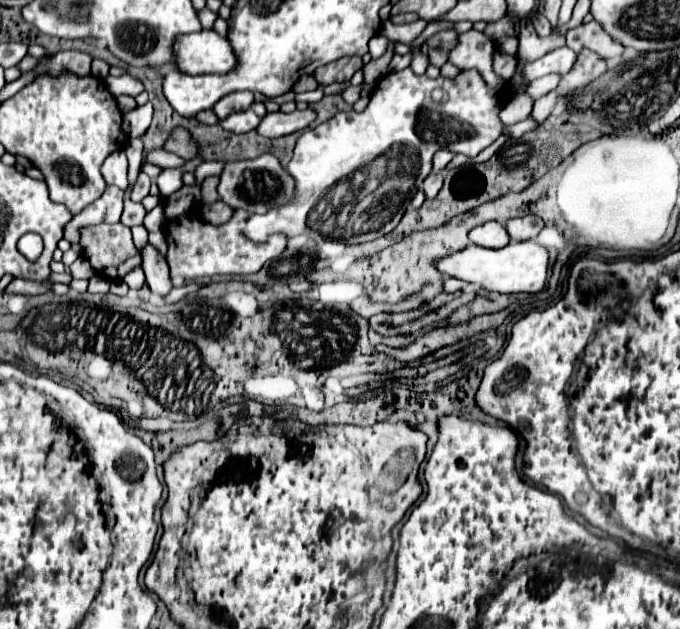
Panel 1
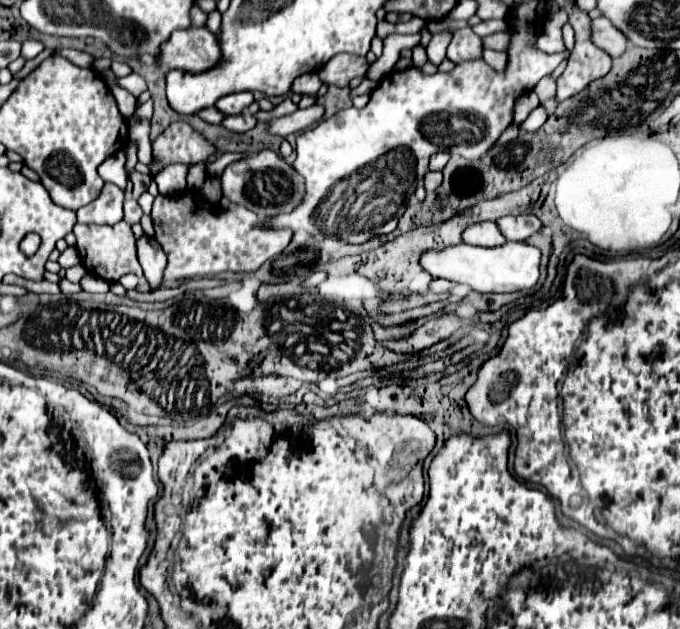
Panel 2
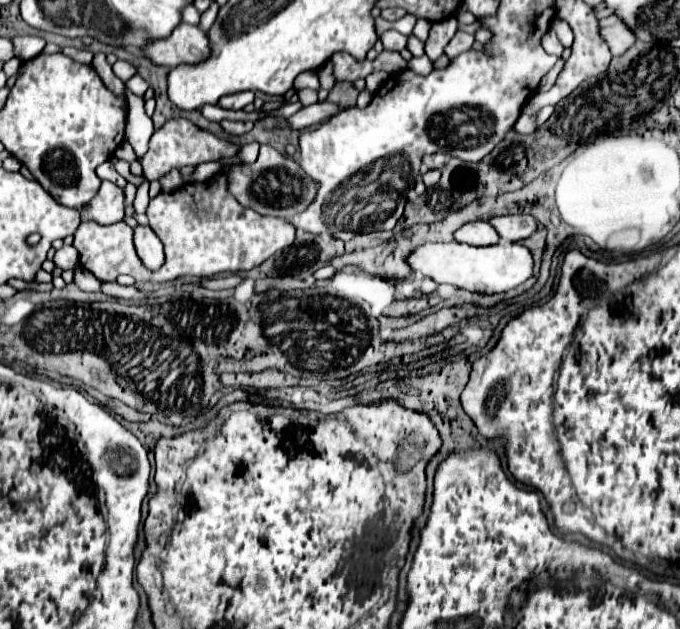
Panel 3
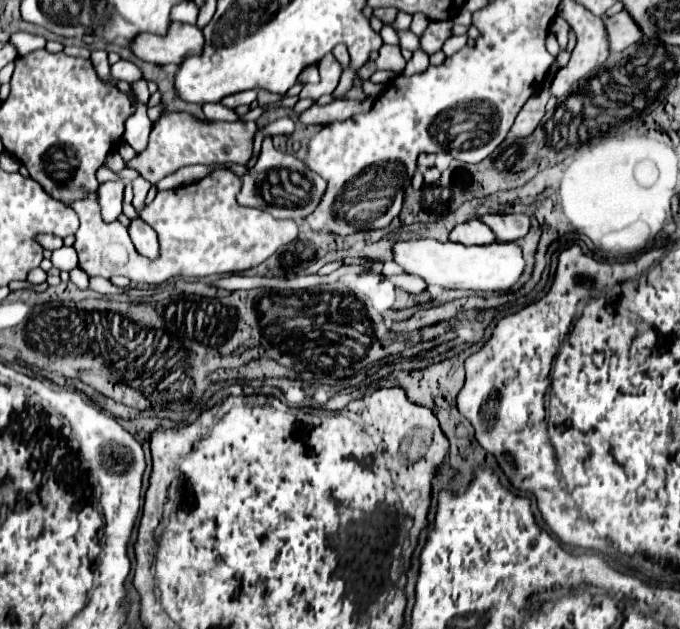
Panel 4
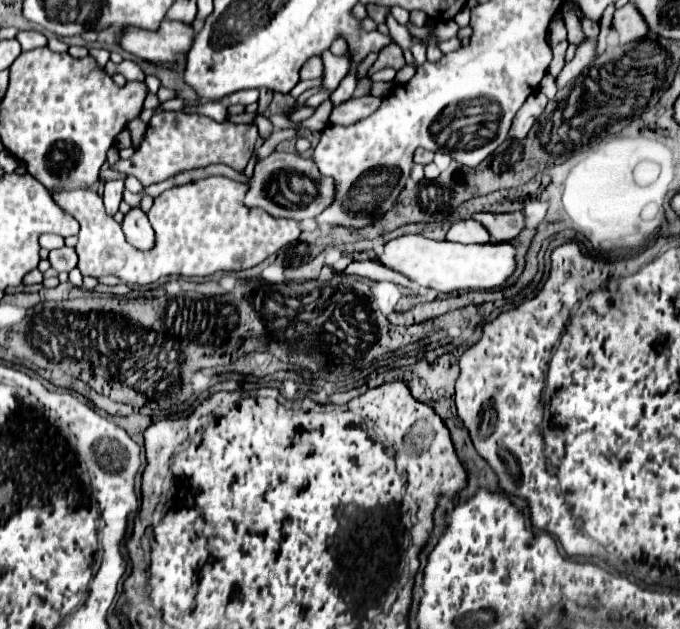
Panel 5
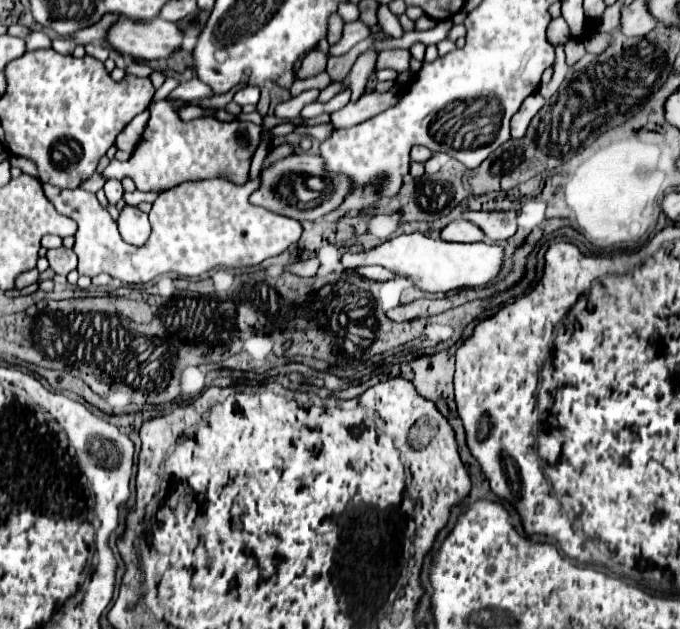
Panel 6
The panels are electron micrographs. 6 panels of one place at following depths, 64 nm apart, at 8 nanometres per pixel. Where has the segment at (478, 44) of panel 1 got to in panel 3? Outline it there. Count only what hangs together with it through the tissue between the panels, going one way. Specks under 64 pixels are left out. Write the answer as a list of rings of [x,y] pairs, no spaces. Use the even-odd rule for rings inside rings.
[[[456,32],[454,38],[448,42],[448,46],[444,48],[444,54],[448,58],[456,58],[460,52],[466,52],[470,50],[474,44],[474,36],[472,34],[466,34],[466,32]]]

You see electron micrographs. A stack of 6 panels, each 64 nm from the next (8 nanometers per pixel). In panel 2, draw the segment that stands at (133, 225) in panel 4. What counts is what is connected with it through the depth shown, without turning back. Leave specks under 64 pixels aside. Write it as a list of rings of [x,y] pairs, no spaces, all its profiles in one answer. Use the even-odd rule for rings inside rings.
[[[142,236],[136,240],[136,250],[138,250],[138,260],[144,268],[144,276],[150,282],[152,290],[158,290],[162,286],[162,272],[166,268],[166,254],[162,250],[162,246],[150,238],[150,236]]]

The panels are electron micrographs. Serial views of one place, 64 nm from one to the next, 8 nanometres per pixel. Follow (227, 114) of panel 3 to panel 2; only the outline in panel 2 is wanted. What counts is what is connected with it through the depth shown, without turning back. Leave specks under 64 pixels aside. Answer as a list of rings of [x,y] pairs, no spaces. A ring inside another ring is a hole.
[[[214,106],[200,110],[198,116],[200,116],[202,120],[206,120],[206,122],[212,122],[212,124],[220,124],[220,122],[224,120],[224,114],[222,114],[218,108],[214,108]]]

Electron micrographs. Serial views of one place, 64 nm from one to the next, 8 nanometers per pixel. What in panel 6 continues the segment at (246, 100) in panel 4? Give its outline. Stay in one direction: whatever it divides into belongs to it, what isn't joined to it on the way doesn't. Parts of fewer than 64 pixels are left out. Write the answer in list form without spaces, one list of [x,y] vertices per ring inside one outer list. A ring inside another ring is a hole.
[[[248,86],[248,88],[242,88],[234,94],[234,102],[244,106],[244,104],[258,104],[258,98],[260,98],[260,90],[258,86]]]

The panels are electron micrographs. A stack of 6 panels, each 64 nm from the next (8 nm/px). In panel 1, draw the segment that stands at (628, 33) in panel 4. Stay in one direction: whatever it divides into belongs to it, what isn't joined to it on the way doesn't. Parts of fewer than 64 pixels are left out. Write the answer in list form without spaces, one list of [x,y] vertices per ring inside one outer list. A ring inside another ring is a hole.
[[[596,20],[582,24],[578,28],[570,28],[566,32],[566,46],[574,52],[578,52],[582,46],[592,48],[592,52],[604,56],[606,60],[620,60],[624,52],[624,46],[616,42]]]

